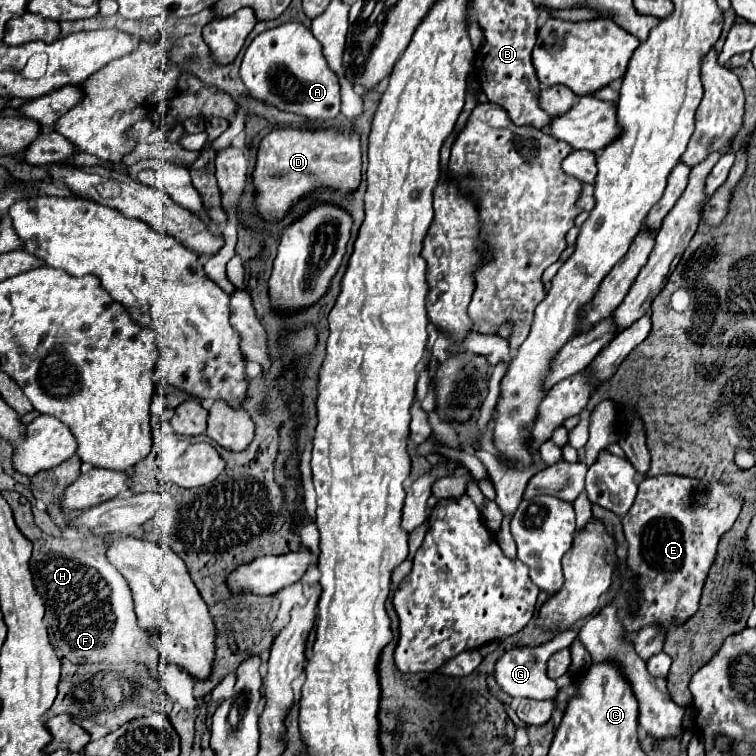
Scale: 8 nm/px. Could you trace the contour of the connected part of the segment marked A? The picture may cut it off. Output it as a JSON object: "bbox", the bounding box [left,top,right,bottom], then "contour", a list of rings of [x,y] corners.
{"bbox":[240,23,340,119],"contour":[[[284,23],[260,33],[244,53],[240,77],[252,97],[274,105],[280,111],[312,119],[332,119],[340,113],[338,79],[328,71],[328,65],[324,65],[320,43],[316,43],[312,31],[302,23]]]}

